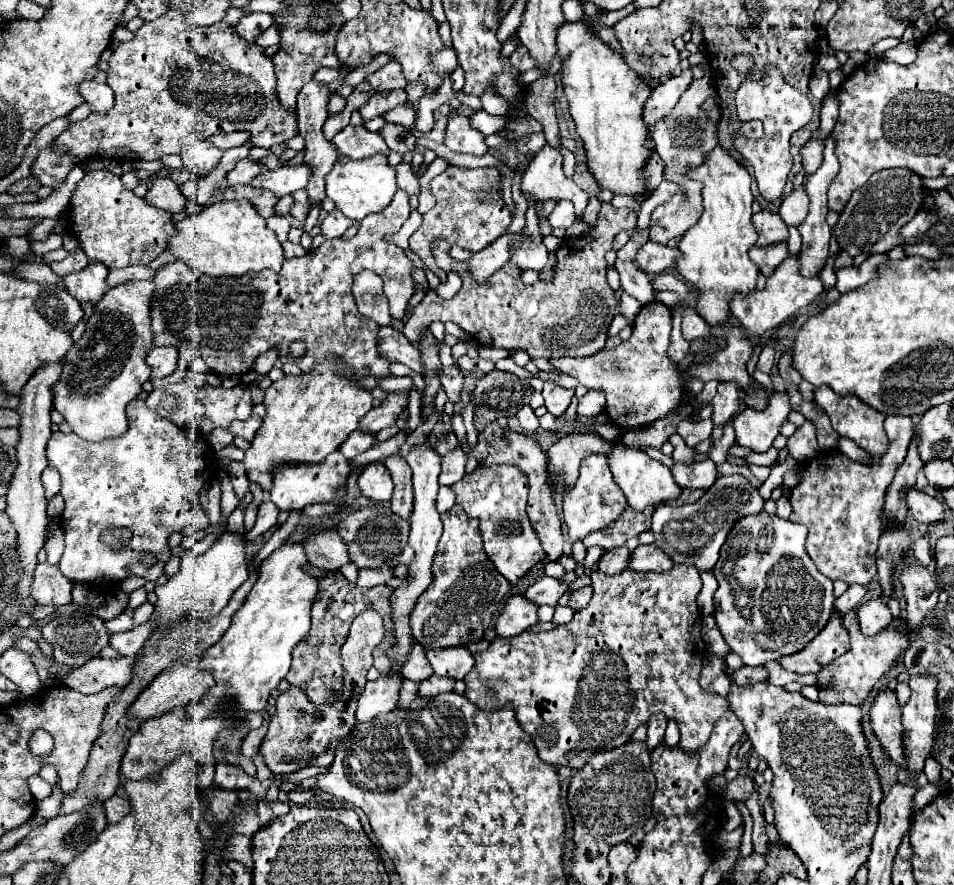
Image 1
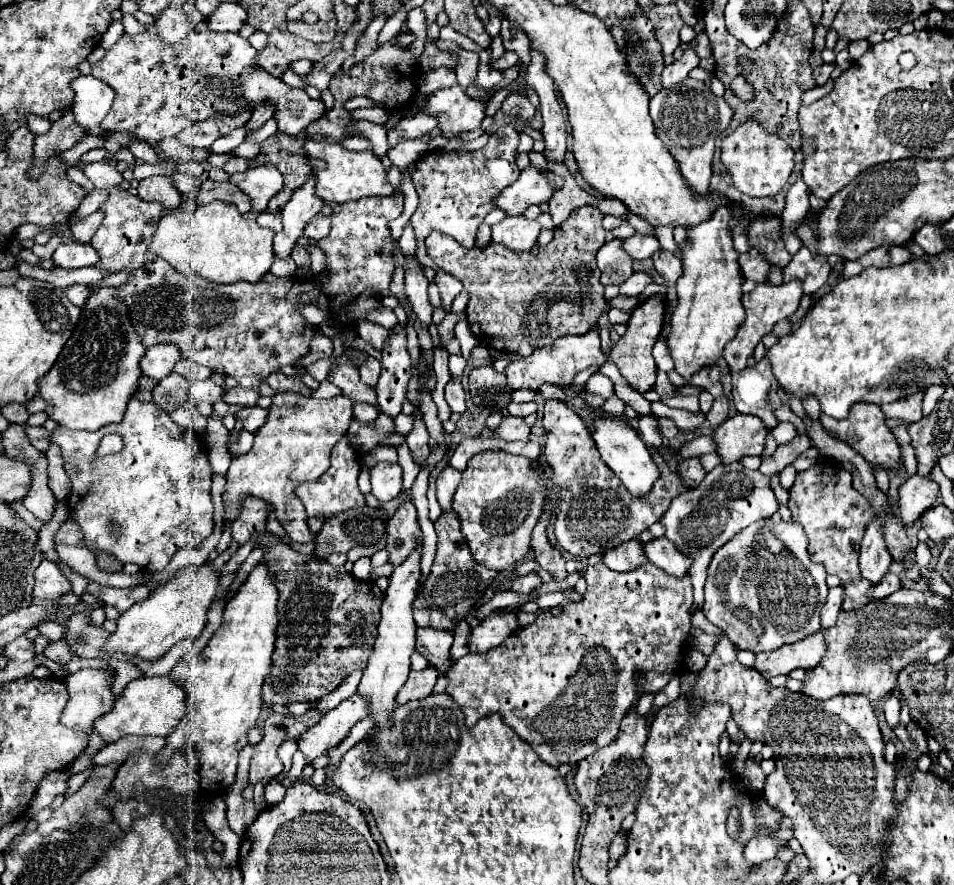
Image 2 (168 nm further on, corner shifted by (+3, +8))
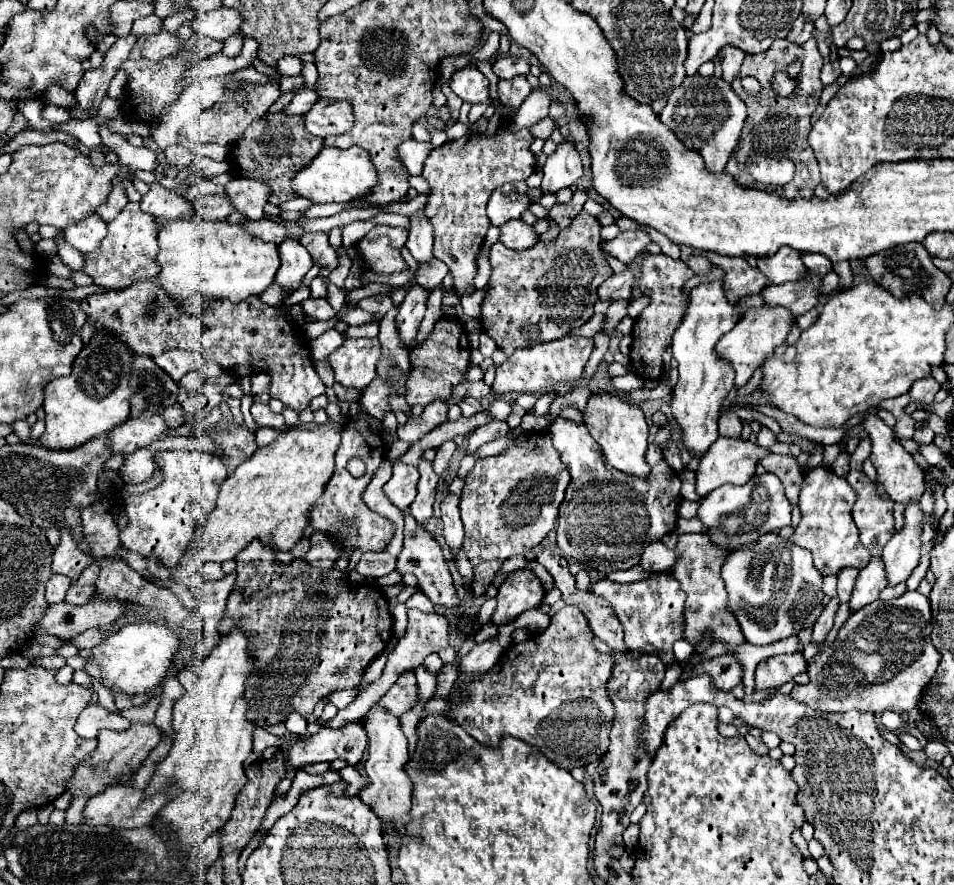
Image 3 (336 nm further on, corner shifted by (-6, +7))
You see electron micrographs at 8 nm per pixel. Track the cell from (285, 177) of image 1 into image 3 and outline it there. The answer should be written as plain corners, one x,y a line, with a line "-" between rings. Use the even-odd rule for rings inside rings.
235,177
225,185
225,193
233,197
233,205
239,213
247,215
247,219
259,221
263,219
263,207
271,197
271,187
267,181

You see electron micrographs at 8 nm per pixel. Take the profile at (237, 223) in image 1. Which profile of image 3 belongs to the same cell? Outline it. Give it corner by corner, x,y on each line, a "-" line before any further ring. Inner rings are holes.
193,214
190,219
167,221
159,229
157,241
159,241
159,253
155,261
161,267
159,281
161,285
165,285
165,291
171,297
177,297
177,301
181,301
181,309
193,315
201,315
207,309
209,301
229,299
231,303
239,303
251,295
261,295
275,281
275,273
279,269
277,245
251,235
241,223
205,221

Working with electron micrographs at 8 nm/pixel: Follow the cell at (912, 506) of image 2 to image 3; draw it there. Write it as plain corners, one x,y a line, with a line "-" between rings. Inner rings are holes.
909,501
905,507
905,527
897,531
883,549
883,561
889,585
907,581
921,557
921,531
925,515
919,501

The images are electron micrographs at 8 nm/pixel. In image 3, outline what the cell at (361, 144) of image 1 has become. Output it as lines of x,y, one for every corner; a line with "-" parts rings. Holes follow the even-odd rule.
409,139
397,147
397,153
399,153
399,159
405,163
409,175
419,175
421,163
425,161
425,157
429,155
431,149
433,149
431,143
419,143
415,139

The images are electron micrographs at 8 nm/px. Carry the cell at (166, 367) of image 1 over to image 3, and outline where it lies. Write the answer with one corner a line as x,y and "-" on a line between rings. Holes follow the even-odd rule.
169,349
157,357
153,357
153,361
173,379
179,381
187,371
195,371
203,365
203,359
193,353
193,351
185,351
185,349

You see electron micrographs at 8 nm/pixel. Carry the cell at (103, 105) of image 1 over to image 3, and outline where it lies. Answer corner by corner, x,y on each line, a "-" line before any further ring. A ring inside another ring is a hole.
105,125
99,127
99,135
101,135
101,139
103,139
103,145
117,153
121,165
125,165
125,167
129,167
129,169
135,169
135,171
137,171
137,169
155,171
155,167
157,167
157,163
155,163
157,155
155,155
151,149
147,149
147,147
133,147
123,135
113,133
113,131
111,131
109,127
105,127

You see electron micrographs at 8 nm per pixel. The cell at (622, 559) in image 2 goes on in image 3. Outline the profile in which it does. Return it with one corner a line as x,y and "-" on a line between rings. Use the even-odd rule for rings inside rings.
653,541
641,555
639,565
649,573
657,573
657,571
669,571
675,559
677,559
675,549
667,549
661,541

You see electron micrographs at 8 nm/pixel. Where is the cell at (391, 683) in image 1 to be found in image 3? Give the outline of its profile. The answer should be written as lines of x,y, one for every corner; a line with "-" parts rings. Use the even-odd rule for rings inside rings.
353,721
341,729
329,729
323,725
309,739
297,741
287,751
287,761
301,769
305,763
315,761
333,761
345,759
349,765
355,765
363,759
367,745
365,729
361,729
361,721

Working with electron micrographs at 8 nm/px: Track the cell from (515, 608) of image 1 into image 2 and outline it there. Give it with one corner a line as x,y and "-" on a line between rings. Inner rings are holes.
492,612
484,622
480,622
476,628
470,630
470,640
468,640
468,652
488,652
496,646
500,646
514,630
518,628
516,624
516,614
514,612

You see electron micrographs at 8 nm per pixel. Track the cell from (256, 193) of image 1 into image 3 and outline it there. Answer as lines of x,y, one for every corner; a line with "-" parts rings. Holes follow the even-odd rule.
201,179
193,187
189,187
187,199
201,219
225,219
235,211
229,195
225,193
225,187
215,185
209,179

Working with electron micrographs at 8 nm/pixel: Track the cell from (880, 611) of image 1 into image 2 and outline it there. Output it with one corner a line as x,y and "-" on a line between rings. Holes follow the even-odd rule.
850,580
848,584
844,584
844,604
842,604
842,610
856,610
856,608
862,608
866,606
870,600
866,598
866,590
872,586
868,584
868,580

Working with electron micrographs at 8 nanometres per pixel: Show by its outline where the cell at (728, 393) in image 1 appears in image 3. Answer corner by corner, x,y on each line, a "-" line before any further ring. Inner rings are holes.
723,411
719,417
719,433
725,437
739,437
741,435
741,419
735,411

